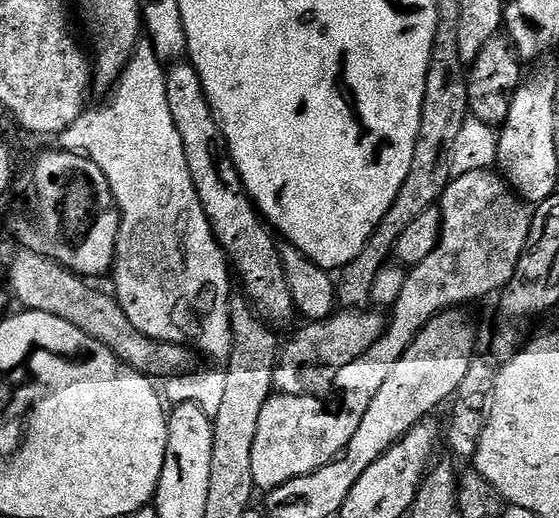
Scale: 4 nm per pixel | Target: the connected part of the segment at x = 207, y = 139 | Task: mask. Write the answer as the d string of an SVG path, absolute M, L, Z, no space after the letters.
M191 62L173 63L167 69L166 75L168 78L166 102L170 102L170 115L174 118L174 126L178 126L178 134L182 134L182 150L186 150L186 166L190 170L194 190L202 202L202 210L210 222L212 233L216 235L216 241L223 248L235 275L236 272L240 275L240 284L244 287L243 295L256 309L256 315L272 326L284 324L291 316L294 316L294 309L290 298L290 286L286 286L286 274L282 270L277 237L270 231L269 225L265 223L260 213L256 211L256 205L252 203L251 196L244 189L244 183L240 180L238 170L232 165L232 158L228 155L228 145L224 143L220 125L216 123L212 108L208 105L208 99L195 66Z

